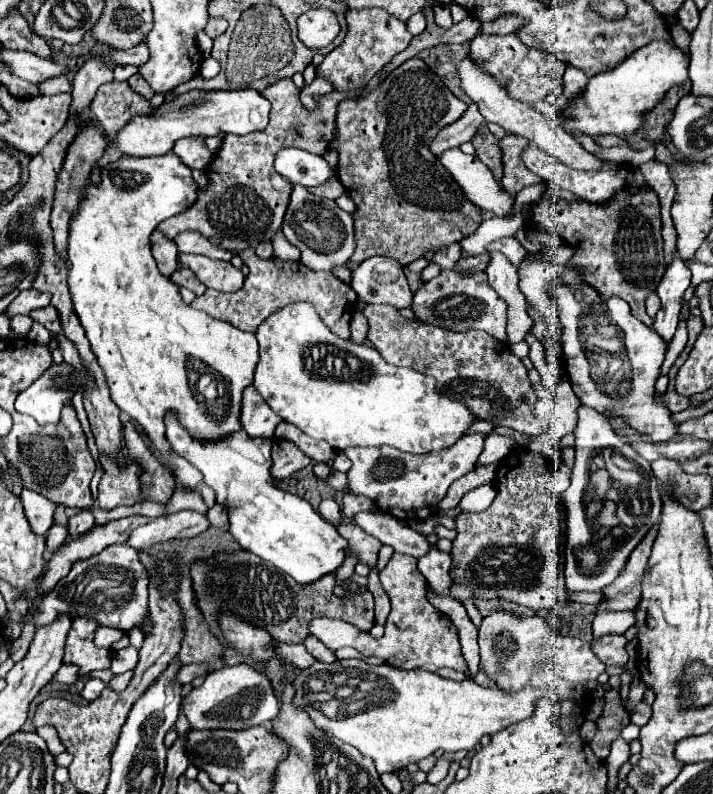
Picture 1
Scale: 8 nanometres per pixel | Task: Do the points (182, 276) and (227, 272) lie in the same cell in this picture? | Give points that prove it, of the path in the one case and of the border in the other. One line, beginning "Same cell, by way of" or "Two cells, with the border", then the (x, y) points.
Two cells, with the border (178, 266), (192, 269), (193, 273), (199, 278), (199, 281), (209, 289)

